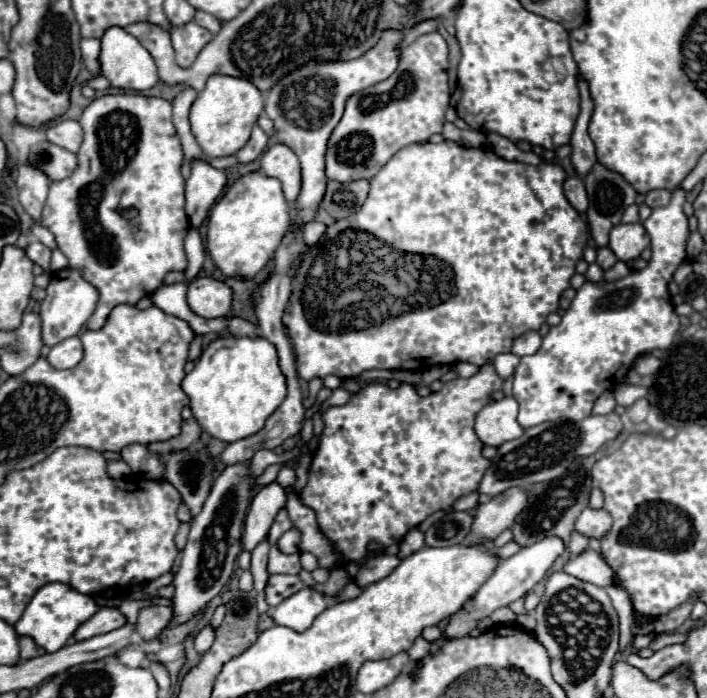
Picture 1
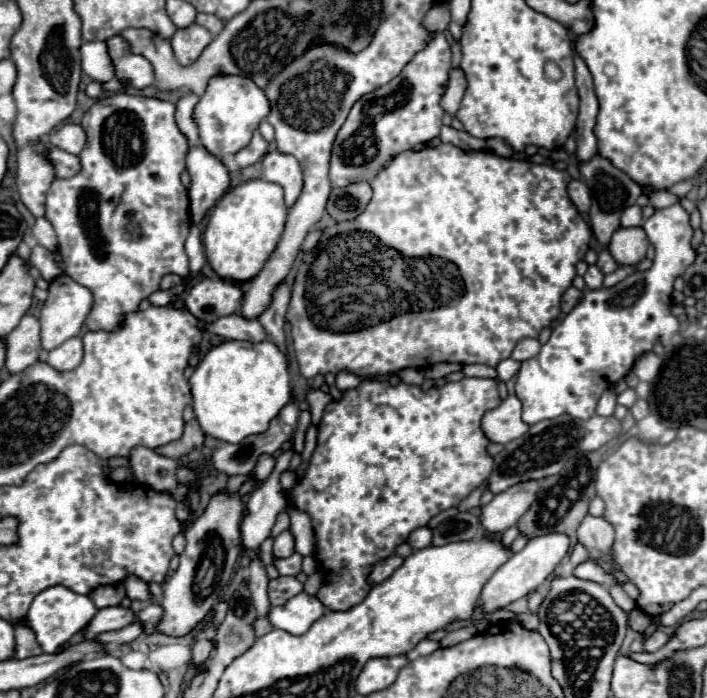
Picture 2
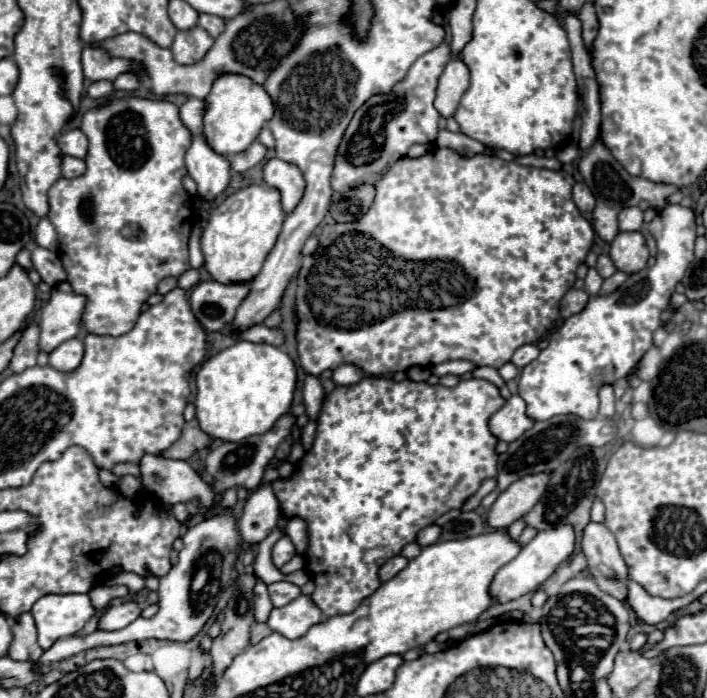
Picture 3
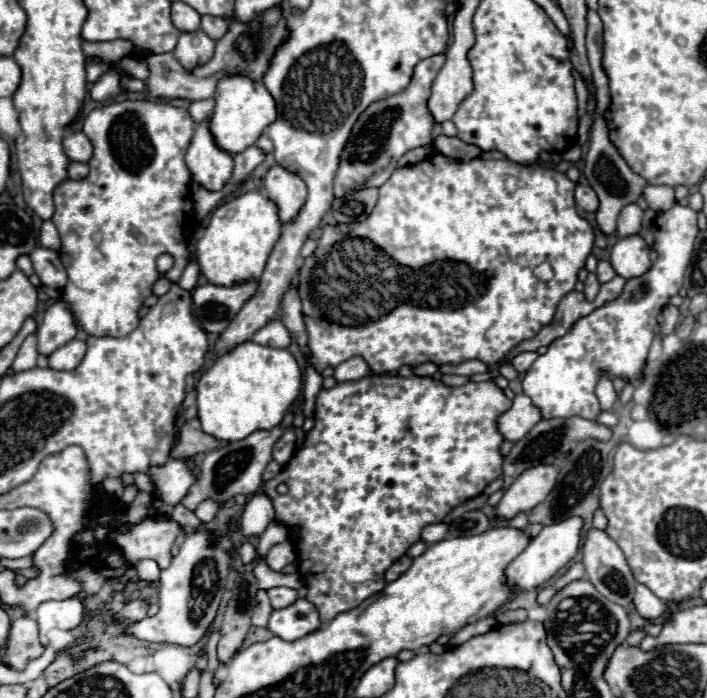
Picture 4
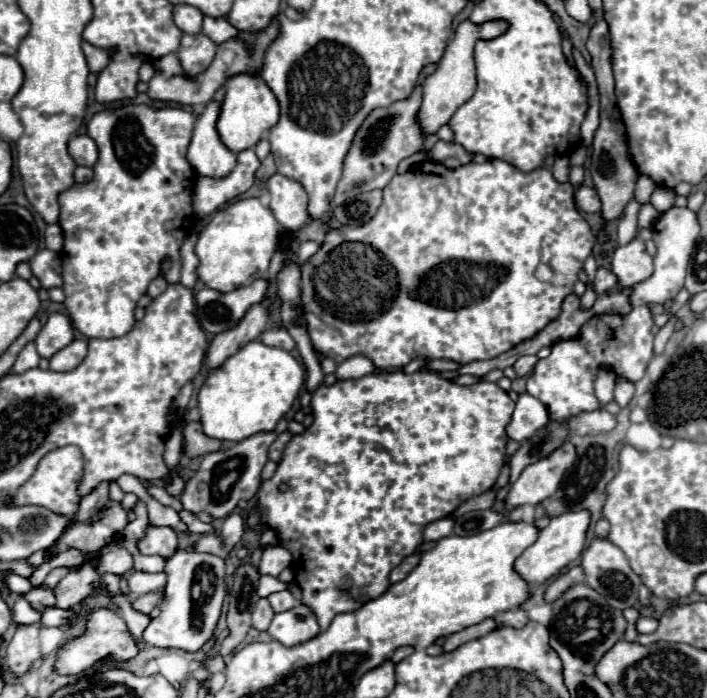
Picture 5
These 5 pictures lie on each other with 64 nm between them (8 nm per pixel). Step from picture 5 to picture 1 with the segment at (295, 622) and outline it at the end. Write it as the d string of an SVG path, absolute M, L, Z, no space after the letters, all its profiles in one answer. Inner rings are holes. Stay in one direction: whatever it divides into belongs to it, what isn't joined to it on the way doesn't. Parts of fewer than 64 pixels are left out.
M302 588L300 592L286 598L282 604L272 608L270 616L278 626L292 628L294 632L304 632L312 626L314 618L324 612L324 608L328 608L328 602L320 592Z

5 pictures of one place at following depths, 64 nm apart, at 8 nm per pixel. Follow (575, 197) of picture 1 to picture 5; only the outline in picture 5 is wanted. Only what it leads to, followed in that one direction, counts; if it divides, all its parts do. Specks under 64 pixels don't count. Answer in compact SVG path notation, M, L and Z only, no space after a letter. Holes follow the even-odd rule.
M580 186L578 188L578 192L576 192L576 206L582 212L600 212L600 208L602 208L596 190L588 188L588 186Z

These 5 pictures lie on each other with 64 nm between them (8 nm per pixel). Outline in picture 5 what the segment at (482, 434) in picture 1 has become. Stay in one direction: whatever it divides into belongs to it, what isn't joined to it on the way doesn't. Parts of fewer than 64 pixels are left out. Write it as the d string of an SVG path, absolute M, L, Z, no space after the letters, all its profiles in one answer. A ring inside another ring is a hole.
M520 394L512 420L506 426L506 432L508 432L508 438L522 442L522 440L528 440L528 436L534 436L548 422L550 422L550 416L544 404L540 404L540 400L536 400L530 394Z

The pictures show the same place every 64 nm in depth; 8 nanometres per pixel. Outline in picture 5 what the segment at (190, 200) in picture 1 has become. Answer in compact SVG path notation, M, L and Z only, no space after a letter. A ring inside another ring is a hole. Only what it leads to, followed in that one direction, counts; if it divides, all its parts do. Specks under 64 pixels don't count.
M208 102L196 118L192 142L188 146L188 160L200 176L220 178L232 172L236 166L236 154L220 140L216 122L220 116L222 102Z

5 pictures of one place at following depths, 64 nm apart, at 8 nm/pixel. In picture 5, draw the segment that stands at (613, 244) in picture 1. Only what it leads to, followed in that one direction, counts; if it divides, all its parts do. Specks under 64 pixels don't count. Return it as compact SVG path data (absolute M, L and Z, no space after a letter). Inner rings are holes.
M634 238L630 244L620 246L612 254L612 272L618 278L620 288L632 288L640 280L648 280L654 272L652 256L646 252L646 246L640 238Z

